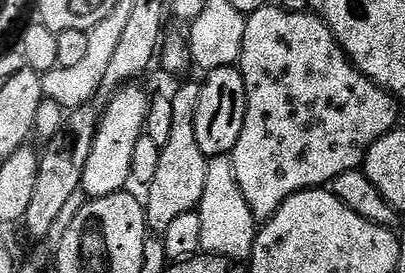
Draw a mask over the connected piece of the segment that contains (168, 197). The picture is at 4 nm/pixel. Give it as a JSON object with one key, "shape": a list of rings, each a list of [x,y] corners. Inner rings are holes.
{"shape":[[[201,83],[182,84],[172,92],[172,132],[166,145],[162,146],[160,163],[156,169],[156,178],[145,189],[144,207],[146,209],[146,227],[151,233],[161,234],[168,226],[180,218],[180,214],[188,214],[197,209],[204,198],[204,182],[208,182],[208,166],[210,160],[196,146],[196,106],[200,106]]]}

